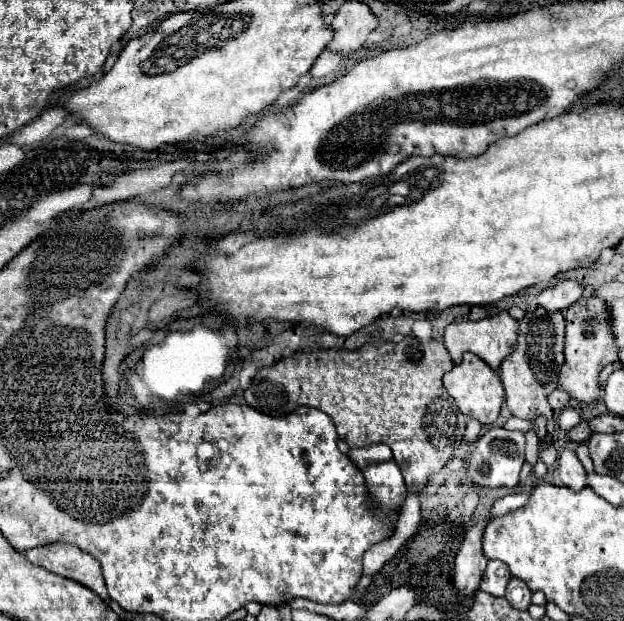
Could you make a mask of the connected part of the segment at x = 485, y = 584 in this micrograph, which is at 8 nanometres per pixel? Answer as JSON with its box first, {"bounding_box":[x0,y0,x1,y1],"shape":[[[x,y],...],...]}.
{"bounding_box":[480,561,510,597],"shape":[[[488,561],[488,567],[480,581],[480,589],[494,597],[502,597],[506,591],[508,579],[510,579],[510,571],[506,569],[506,565],[502,565],[502,561]]]}

